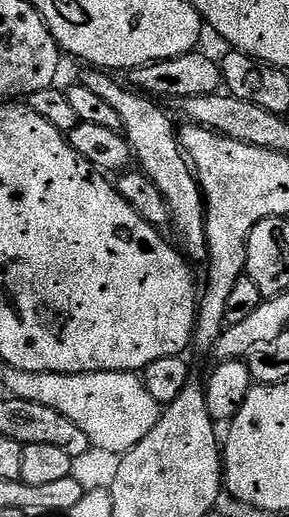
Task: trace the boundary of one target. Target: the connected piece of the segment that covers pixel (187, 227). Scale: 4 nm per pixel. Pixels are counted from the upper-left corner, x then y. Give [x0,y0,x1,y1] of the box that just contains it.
[82,70,208,262]

